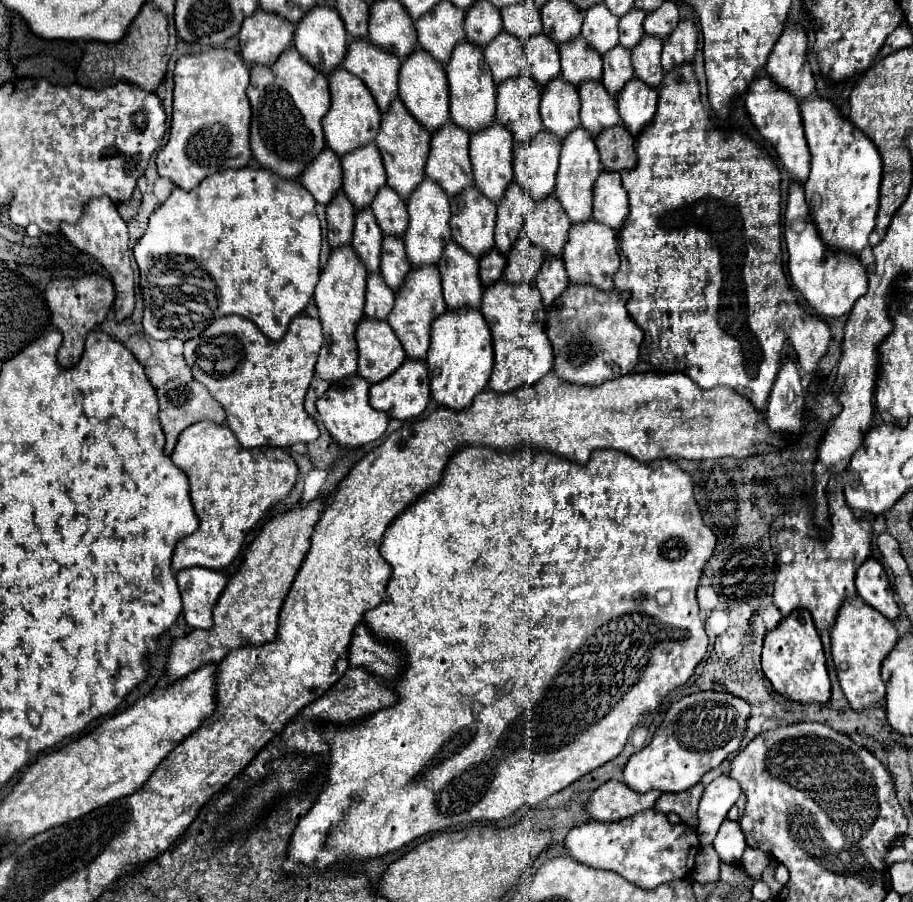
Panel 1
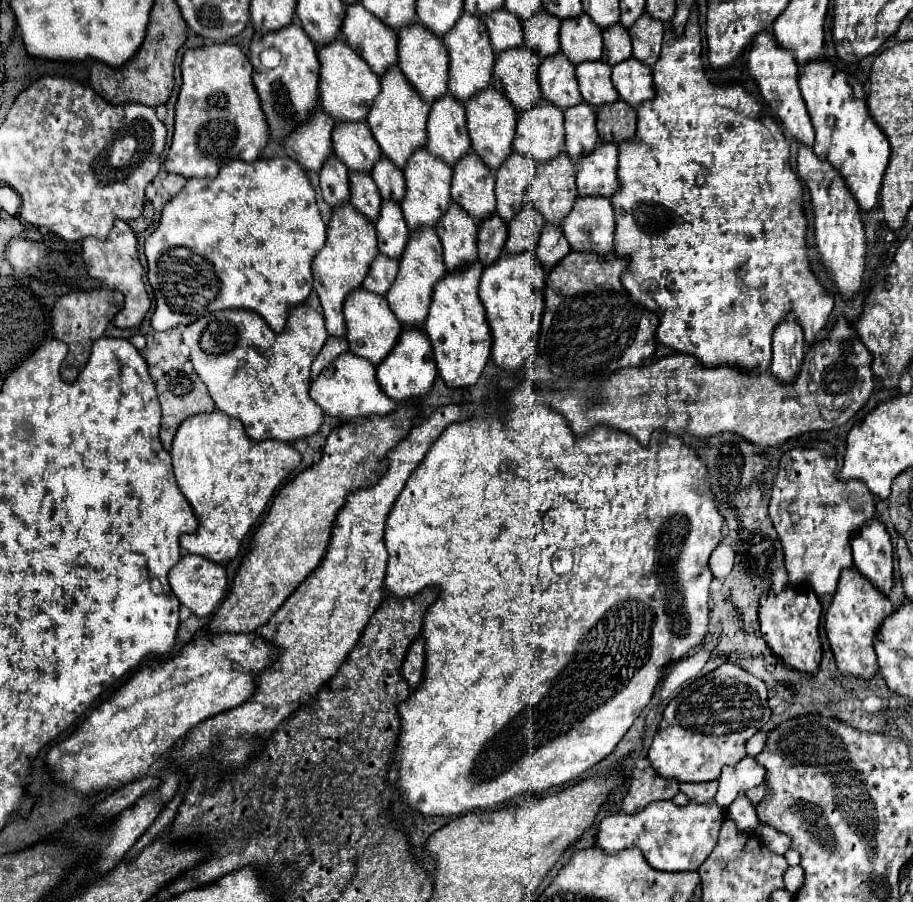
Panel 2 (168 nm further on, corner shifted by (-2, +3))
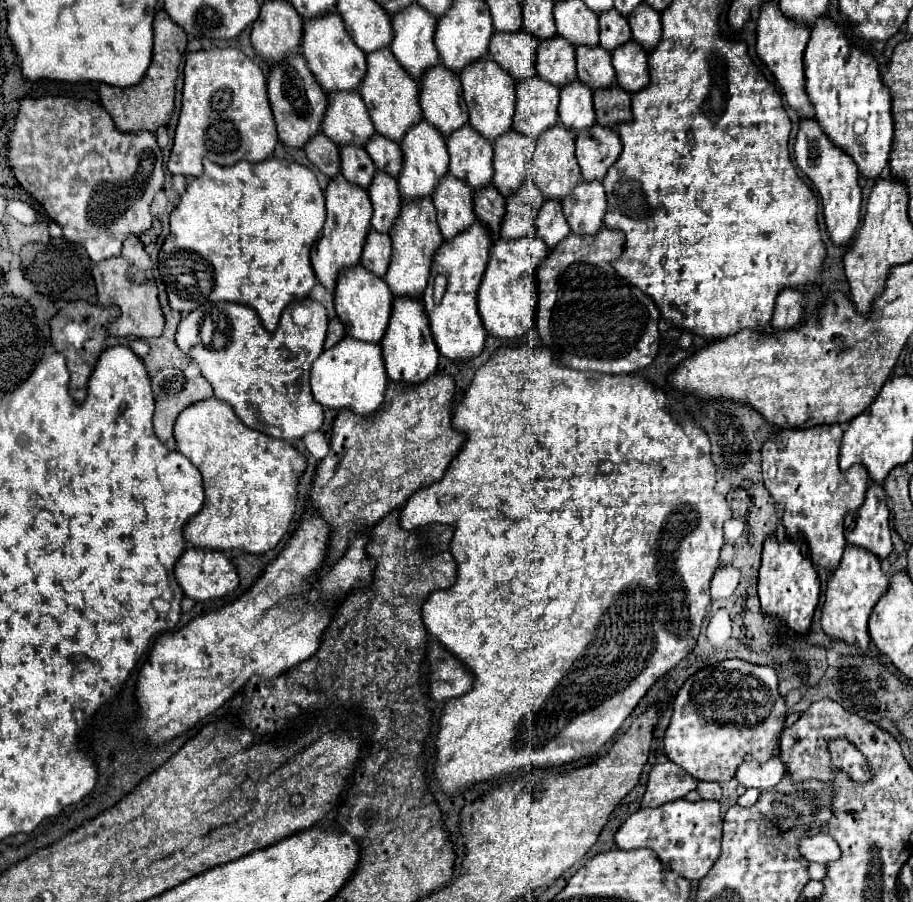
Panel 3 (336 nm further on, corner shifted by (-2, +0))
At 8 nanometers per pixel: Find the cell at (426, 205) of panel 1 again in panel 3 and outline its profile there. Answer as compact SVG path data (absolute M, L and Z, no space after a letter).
M421 120L419 124L411 126L411 130L405 132L405 138L399 142L399 146L403 152L403 168L401 168L399 178L397 178L401 196L405 200L431 196L433 190L437 188L439 180L449 170L449 154L447 154L445 140L441 140L441 136L437 136L437 132L433 132L433 128L429 128L429 124L425 124Z

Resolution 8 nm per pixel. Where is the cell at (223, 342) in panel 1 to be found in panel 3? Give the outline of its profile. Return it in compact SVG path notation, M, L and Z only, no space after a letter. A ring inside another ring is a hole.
M311 298L289 304L283 312L283 324L271 334L263 328L257 312L245 304L201 304L201 308L183 316L175 342L199 364L215 396L231 404L249 428L273 438L293 440L319 430L323 424L323 406L313 400L309 388L309 368L323 350L327 322L323 304ZM201 326L213 330L211 338L201 338Z

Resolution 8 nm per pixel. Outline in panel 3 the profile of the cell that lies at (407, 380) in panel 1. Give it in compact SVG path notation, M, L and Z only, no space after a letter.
M393 300L393 320L389 320L389 328L385 332L385 340L381 340L381 346L387 374L395 382L419 384L435 372L439 352L431 336L429 318L425 316L421 300Z

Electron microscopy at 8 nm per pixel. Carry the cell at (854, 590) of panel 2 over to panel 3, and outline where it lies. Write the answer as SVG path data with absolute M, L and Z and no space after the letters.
M851 544L845 546L841 564L831 572L827 590L825 590L825 604L823 604L823 630L827 636L843 640L859 650L869 648L869 630L867 620L877 604L877 600L885 594L889 586L889 578L881 570L881 560L873 556L873 552L865 552L865 548L853 548Z

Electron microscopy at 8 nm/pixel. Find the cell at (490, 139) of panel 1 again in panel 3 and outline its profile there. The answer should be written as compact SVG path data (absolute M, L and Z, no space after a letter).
M481 60L481 64L473 64L473 68L465 68L461 74L463 84L463 98L469 108L469 124L483 134L487 140L495 140L503 132L511 128L513 110L515 110L515 80L505 72L499 64L493 64L491 60Z

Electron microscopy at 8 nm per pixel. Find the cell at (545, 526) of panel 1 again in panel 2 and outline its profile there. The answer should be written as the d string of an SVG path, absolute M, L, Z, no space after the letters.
M519 383L517 387L509 389L505 393L505 397L503 397L505 403L507 403L507 409L501 415L481 415L481 417L475 417L471 421L449 425L449 429L445 429L445 433L441 433L441 437L429 449L429 453L425 455L421 465L409 477L407 485L399 493L391 513L387 517L385 545L387 545L387 553L389 553L389 567L387 567L385 587L383 587L385 595L393 595L397 599L405 599L405 597L413 597L413 595L421 593L427 587L439 589L437 601L435 601L435 605L431 605L427 609L425 623L423 623L423 637L425 637L425 681L421 681L421 685L409 695L409 701L403 701L397 707L397 711L401 715L401 735L399 735L397 751L393 755L393 763L397 767L395 793L403 801L405 807L409 807L411 811L415 811L415 815L421 815L421 817L457 817L461 813L469 813L469 811L475 811L475 809L493 809L493 807L497 807L501 803L511 801L517 795L541 793L541 791L547 791L551 787L563 785L563 783L579 777L581 773L585 773L587 769L591 769L593 765L603 761L617 747L617 743L629 731L633 721L639 717L639 713L651 701L651 695L653 695L657 683L665 679L669 667L675 665L679 659L691 655L695 649L699 649L703 645L703 641L705 641L707 631L709 631L709 583L711 583L713 575L711 575L711 571L707 567L707 559L709 559L709 555L713 553L713 549L721 541L723 517L719 515L719 511L717 511L717 507L715 507L715 503L711 499L711 487L709 487L709 481L707 481L705 465L675 435L657 433L657 435L653 435L653 441L649 443L649 447L641 447L627 433L621 433L621 431L615 431L615 429L605 429L605 427L595 427L585 437L575 437L571 433L567 421L555 409L549 409L547 403L541 403L535 387L537 387L535 383Z

